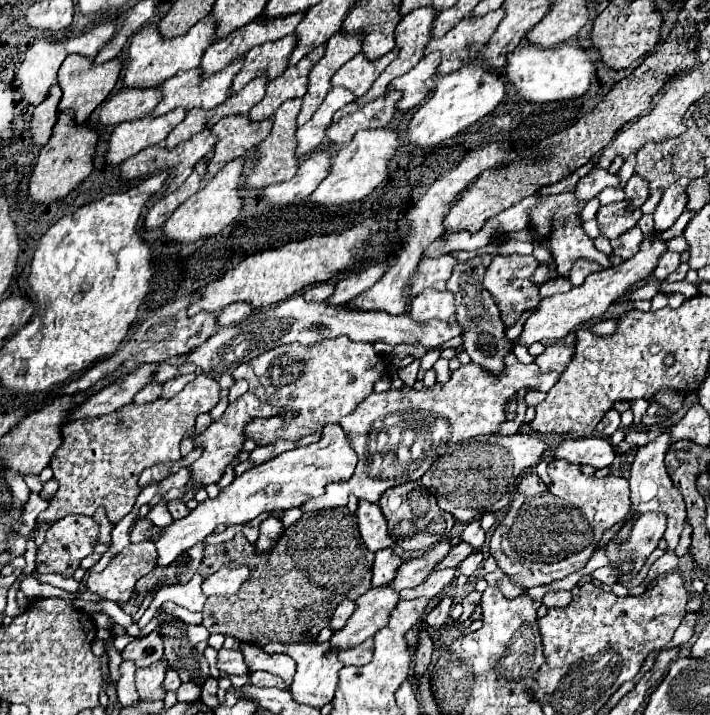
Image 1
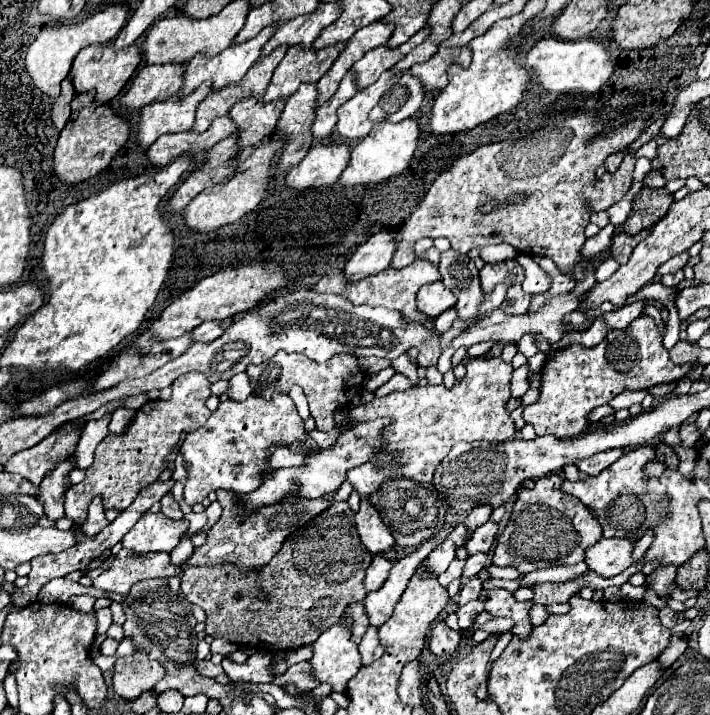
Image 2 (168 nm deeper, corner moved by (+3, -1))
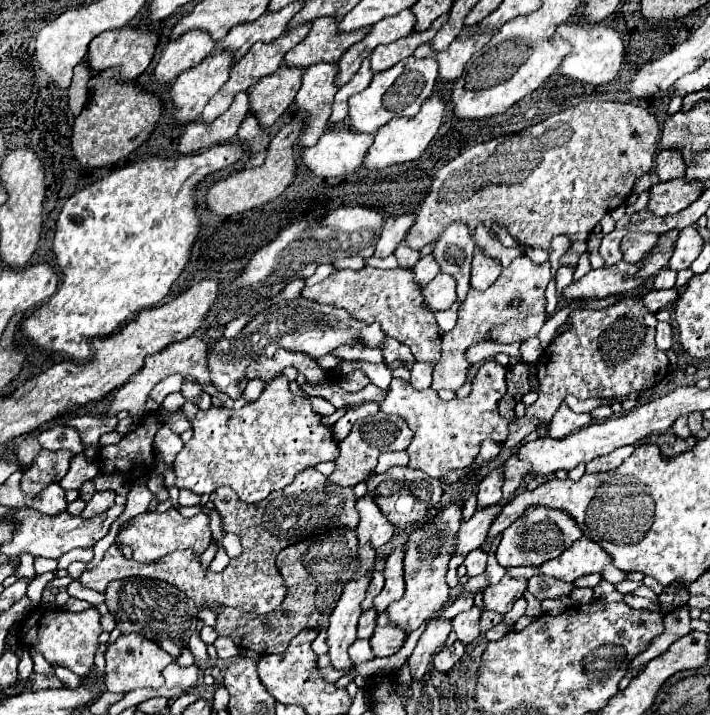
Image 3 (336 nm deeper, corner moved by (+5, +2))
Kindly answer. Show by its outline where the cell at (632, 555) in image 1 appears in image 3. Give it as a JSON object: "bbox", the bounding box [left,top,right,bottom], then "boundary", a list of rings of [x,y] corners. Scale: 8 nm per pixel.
{"bbox":[507,537,613,581],"boundary":[[[587,537],[577,539],[569,549],[565,549],[557,559],[545,561],[539,567],[508,567],[507,573],[515,575],[515,577],[533,577],[533,575],[547,575],[547,577],[555,577],[559,581],[575,581],[577,577],[583,577],[587,573],[601,573],[601,569],[613,563],[611,557],[607,555],[607,551],[589,541]]]}

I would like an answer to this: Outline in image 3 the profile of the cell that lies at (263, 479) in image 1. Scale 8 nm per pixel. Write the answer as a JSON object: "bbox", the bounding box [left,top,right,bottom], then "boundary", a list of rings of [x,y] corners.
{"bbox":[329,411,413,487],"boundary":[[[379,411],[373,417],[357,421],[353,425],[349,437],[339,441],[339,457],[335,459],[337,469],[333,471],[329,481],[337,483],[341,487],[355,487],[357,483],[361,483],[373,475],[375,465],[377,465],[377,457],[383,451],[405,451],[409,447],[411,439],[413,439],[413,431],[405,423],[405,419],[401,419],[397,415],[385,415]]]}

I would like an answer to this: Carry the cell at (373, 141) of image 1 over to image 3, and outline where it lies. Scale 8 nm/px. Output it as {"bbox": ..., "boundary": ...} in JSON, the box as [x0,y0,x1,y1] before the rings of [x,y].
{"bbox":[363,93,447,169],"boundary":[[[435,93],[435,95],[431,95],[429,99],[423,101],[421,111],[415,117],[409,117],[409,119],[399,117],[399,119],[389,121],[387,125],[383,125],[377,131],[373,147],[369,149],[363,165],[367,169],[383,169],[383,167],[389,167],[389,165],[397,165],[397,163],[419,159],[423,155],[423,151],[429,147],[429,143],[433,141],[433,137],[437,135],[439,127],[443,125],[445,111],[447,111],[447,101],[439,93]]]}

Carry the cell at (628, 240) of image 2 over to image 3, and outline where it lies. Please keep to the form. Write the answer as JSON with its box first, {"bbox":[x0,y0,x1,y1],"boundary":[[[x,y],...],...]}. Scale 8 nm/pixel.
{"bbox":[621,233,657,263],"boundary":[[[629,233],[625,235],[625,241],[621,241],[621,251],[623,251],[623,259],[629,263],[641,263],[643,259],[647,259],[653,253],[653,247],[657,243],[657,235],[655,233]]]}

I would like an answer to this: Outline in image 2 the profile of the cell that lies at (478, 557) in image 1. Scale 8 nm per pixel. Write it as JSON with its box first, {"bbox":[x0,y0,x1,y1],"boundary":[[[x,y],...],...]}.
{"bbox":[463,554,487,578],"boundary":[[[475,554],[475,556],[469,556],[469,558],[465,560],[463,576],[467,576],[467,578],[477,576],[477,574],[485,568],[485,564],[487,564],[487,554]]]}

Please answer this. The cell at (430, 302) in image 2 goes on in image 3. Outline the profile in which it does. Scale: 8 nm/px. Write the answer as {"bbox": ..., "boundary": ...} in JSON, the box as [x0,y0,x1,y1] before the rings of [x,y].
{"bbox":[423,273,457,311],"boundary":[[[439,273],[439,275],[423,289],[423,297],[425,297],[425,303],[429,305],[429,309],[431,309],[431,311],[449,309],[449,307],[457,301],[455,285],[457,285],[455,277],[445,275],[445,273]]]}

